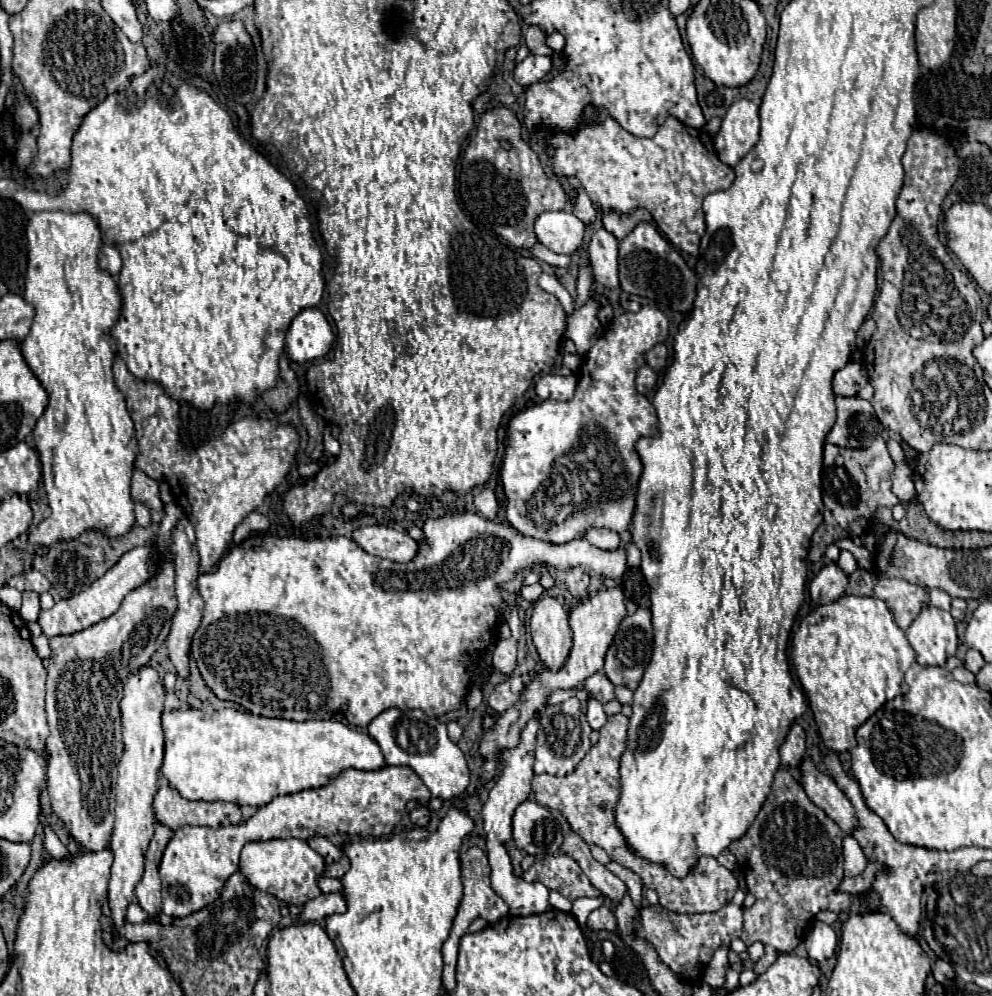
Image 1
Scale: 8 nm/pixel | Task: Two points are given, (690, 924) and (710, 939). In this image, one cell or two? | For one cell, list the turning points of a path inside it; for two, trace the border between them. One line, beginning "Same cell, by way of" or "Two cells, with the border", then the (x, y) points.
Same cell, by way of (697, 932)

